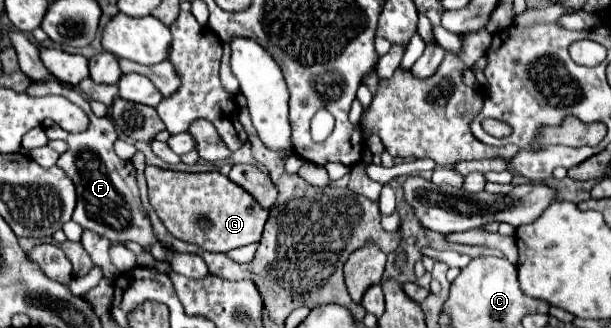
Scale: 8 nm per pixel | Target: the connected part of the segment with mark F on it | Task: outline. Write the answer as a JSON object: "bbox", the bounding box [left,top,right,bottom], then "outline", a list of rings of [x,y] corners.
{"bbox":[46,109,208,279],"outline":[[[86,109],[90,117],[90,127],[84,133],[68,133],[62,131],[58,125],[46,129],[48,139],[62,139],[68,143],[68,151],[60,155],[58,167],[72,179],[78,193],[78,203],[74,209],[74,221],[80,223],[84,229],[90,229],[98,235],[108,237],[114,243],[126,243],[136,241],[142,247],[148,247],[152,257],[158,261],[168,261],[172,271],[190,277],[190,279],[202,279],[208,273],[208,267],[200,255],[194,253],[170,253],[168,247],[164,247],[152,229],[152,223],[140,203],[140,193],[136,185],[136,169],[132,161],[124,161],[114,153],[114,143],[118,139],[116,127],[110,119],[96,117],[90,109]]]}

